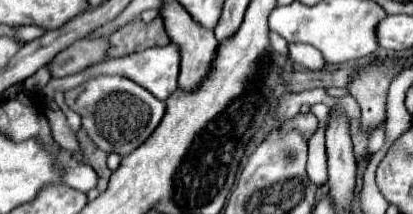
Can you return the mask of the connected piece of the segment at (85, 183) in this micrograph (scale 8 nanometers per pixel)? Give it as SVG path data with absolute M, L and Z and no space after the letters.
M72 165L72 167L66 167L64 173L62 173L62 183L68 185L68 187L74 187L82 193L90 191L96 187L96 173L92 167L88 165Z

